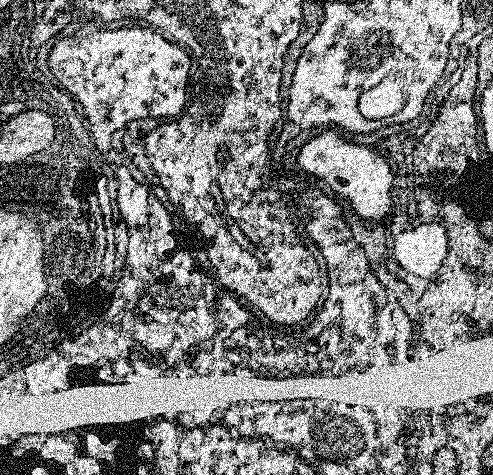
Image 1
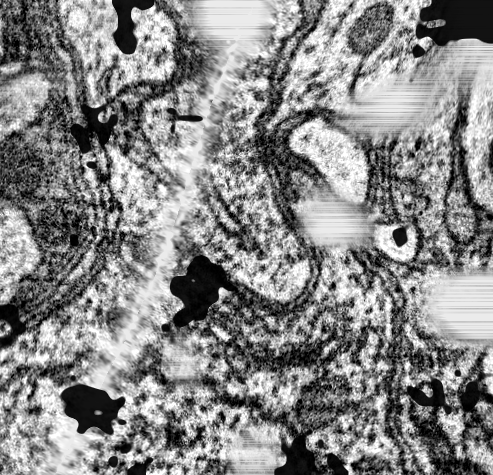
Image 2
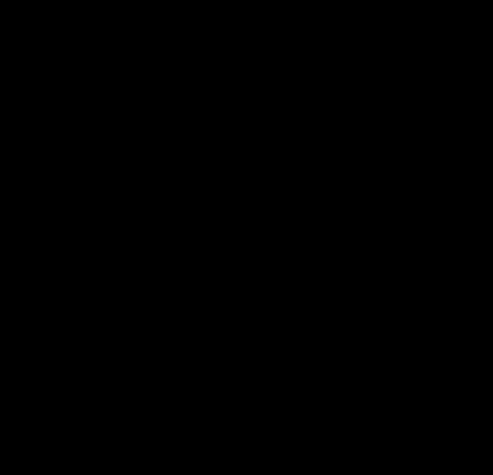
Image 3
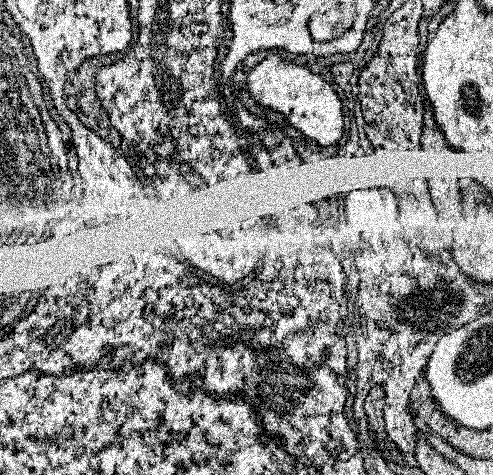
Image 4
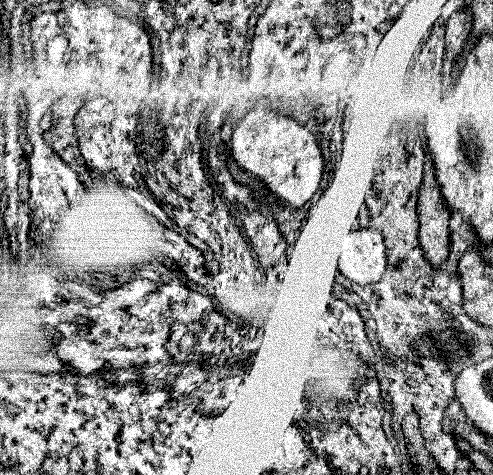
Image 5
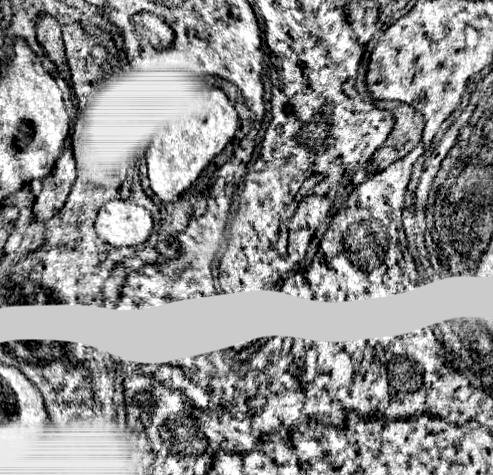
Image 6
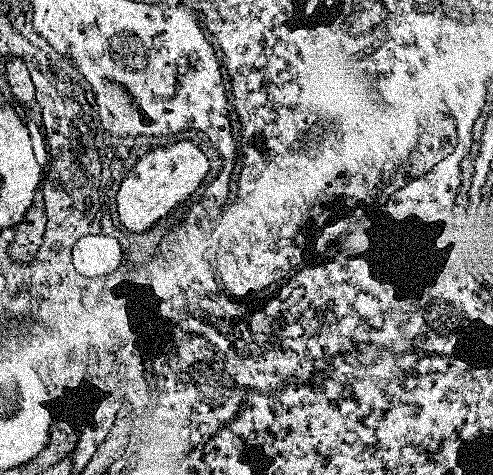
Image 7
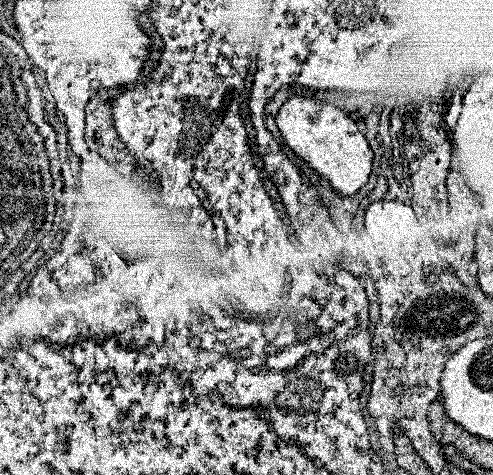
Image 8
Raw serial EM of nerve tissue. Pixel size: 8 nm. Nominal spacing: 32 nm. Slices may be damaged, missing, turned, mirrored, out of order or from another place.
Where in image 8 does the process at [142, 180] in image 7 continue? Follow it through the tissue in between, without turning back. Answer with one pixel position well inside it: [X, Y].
[322, 135]

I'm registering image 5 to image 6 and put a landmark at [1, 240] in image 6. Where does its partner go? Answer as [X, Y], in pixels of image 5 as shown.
[467, 293]

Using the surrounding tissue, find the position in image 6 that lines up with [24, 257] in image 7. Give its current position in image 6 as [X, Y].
[47, 217]

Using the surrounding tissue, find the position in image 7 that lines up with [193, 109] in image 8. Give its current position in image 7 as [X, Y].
[326, 125]

